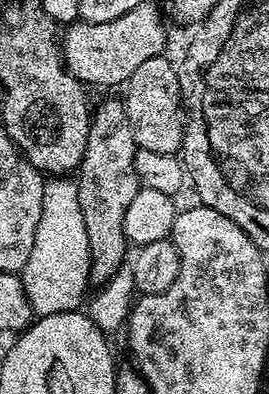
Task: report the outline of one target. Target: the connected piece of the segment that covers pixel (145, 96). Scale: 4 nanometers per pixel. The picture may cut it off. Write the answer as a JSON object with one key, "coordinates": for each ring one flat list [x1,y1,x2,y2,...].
{"coordinates":[[162,54,142,62,139,70,135,70,135,74,131,74,131,78,125,81,123,99,138,149,151,154,172,156,181,151,181,143,185,137,185,121,179,86,179,68,167,57,168,55]]}

